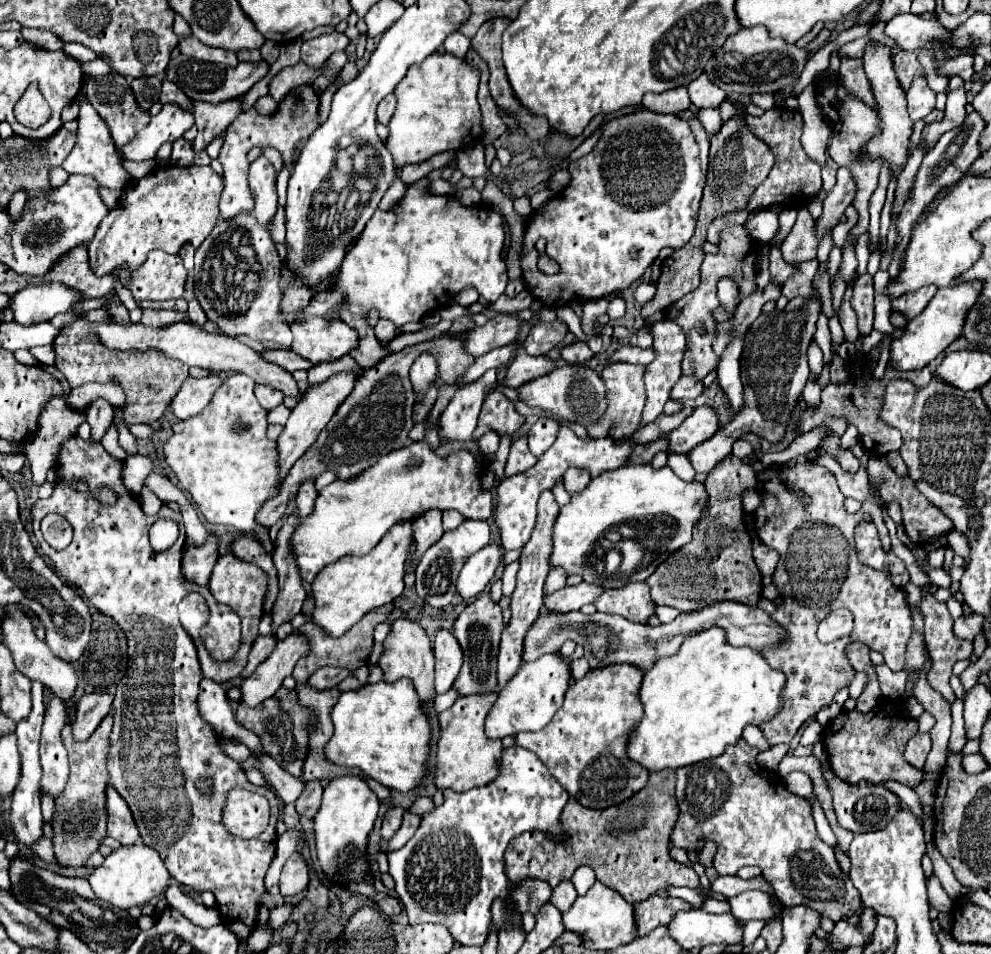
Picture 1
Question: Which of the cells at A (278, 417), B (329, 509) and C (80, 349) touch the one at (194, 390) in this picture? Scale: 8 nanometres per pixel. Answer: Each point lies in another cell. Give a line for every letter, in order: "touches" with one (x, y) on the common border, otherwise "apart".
A: apart
B: apart
C: touches (176, 393)

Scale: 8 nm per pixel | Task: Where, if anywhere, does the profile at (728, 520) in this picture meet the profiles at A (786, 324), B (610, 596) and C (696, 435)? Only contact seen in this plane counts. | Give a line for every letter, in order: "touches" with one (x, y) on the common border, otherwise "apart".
A: touches (718, 463)
B: touches (650, 593)
C: apart

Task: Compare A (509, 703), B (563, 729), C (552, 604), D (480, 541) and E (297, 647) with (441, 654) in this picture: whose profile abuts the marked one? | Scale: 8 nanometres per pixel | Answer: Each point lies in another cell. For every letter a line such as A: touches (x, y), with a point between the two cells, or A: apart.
A: apart
B: apart
C: apart
D: apart
E: apart

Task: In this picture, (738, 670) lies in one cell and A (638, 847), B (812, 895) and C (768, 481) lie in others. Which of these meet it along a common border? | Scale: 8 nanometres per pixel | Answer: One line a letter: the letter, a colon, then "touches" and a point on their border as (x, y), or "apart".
A: touches (663, 769)
B: touches (710, 758)
C: touches (783, 686)

